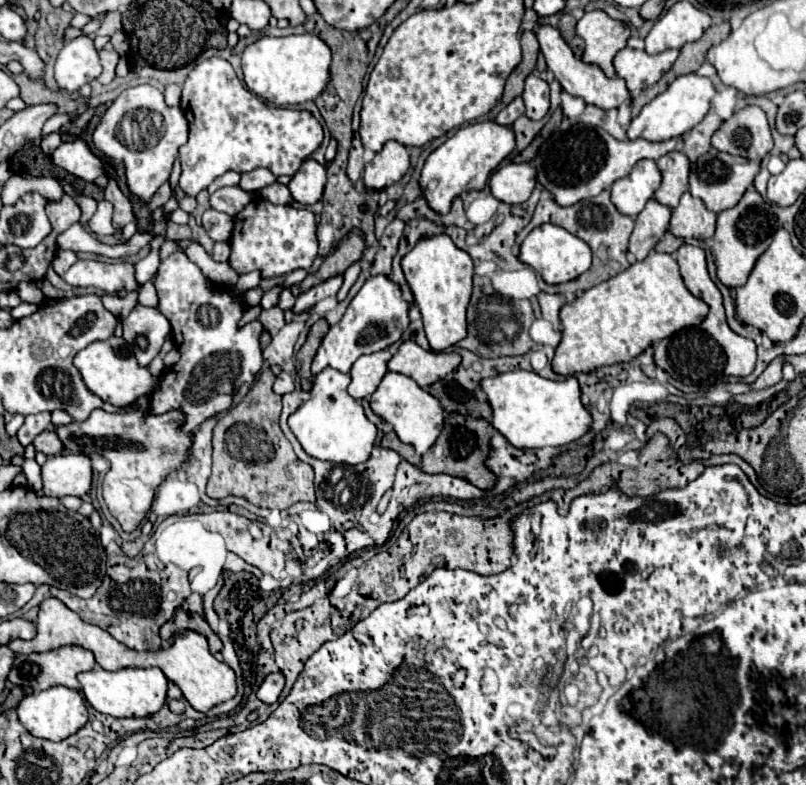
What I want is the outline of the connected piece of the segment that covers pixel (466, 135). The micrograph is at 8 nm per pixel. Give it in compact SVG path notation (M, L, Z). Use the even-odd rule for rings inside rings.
M477 122L467 128L459 128L455 136L445 140L435 152L431 152L423 164L419 186L429 208L437 214L449 214L451 204L457 196L471 190L483 190L491 172L501 164L505 156L515 148L515 136L511 128L495 122Z

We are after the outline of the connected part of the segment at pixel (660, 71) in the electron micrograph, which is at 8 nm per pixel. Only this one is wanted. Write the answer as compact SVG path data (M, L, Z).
M623 48L617 52L613 64L617 70L617 76L625 80L627 90L643 90L653 86L669 68L673 62L679 58L679 50L665 50L661 54L649 56L645 50L633 50L633 48Z

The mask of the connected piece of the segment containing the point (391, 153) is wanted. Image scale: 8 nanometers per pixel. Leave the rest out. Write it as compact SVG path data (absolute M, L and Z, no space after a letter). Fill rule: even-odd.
M385 142L383 150L375 154L375 158L365 166L365 188L367 190L383 190L409 170L409 154L407 148L399 142Z

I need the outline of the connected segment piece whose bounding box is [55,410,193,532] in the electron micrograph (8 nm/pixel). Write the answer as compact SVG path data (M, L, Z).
M95 410L95 412L91 412L89 420L81 422L81 424L71 422L67 426L55 428L55 432L59 434L67 452L75 452L75 454L97 452L97 454L101 454L109 460L111 468L105 474L103 498L107 502L109 512L117 518L121 528L125 532L133 532L143 522L143 518L147 516L147 512L151 508L151 502L153 502L153 496L155 496L155 488L165 480L165 476L175 472L189 458L189 450L193 446L193 434L183 432L183 428L181 428L183 424L185 424L185 414L181 410L169 410L169 412L157 414L157 416L155 414L145 414L141 410L135 410L135 412L129 412L129 414L109 414L105 410Z

